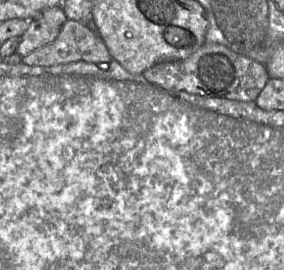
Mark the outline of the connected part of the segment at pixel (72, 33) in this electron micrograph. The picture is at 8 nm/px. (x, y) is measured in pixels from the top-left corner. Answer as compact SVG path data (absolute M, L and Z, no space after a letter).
M67 20L52 43L22 57L21 62L28 66L49 67L77 61L102 64L111 60L108 48L91 25Z

